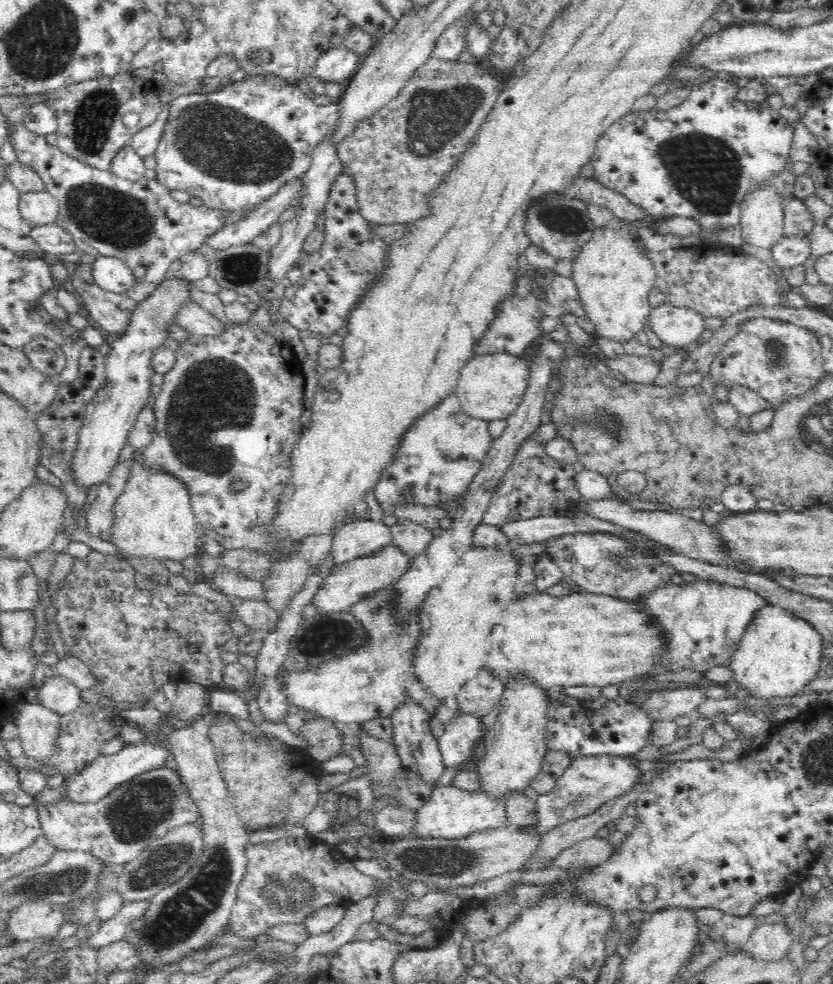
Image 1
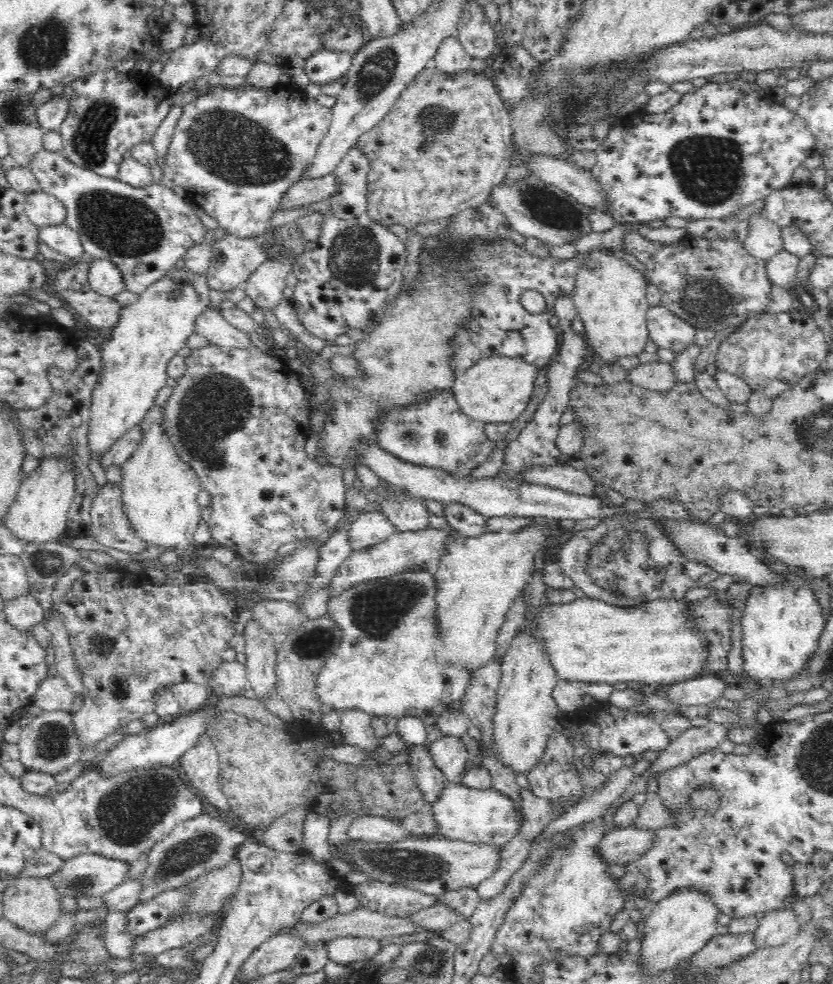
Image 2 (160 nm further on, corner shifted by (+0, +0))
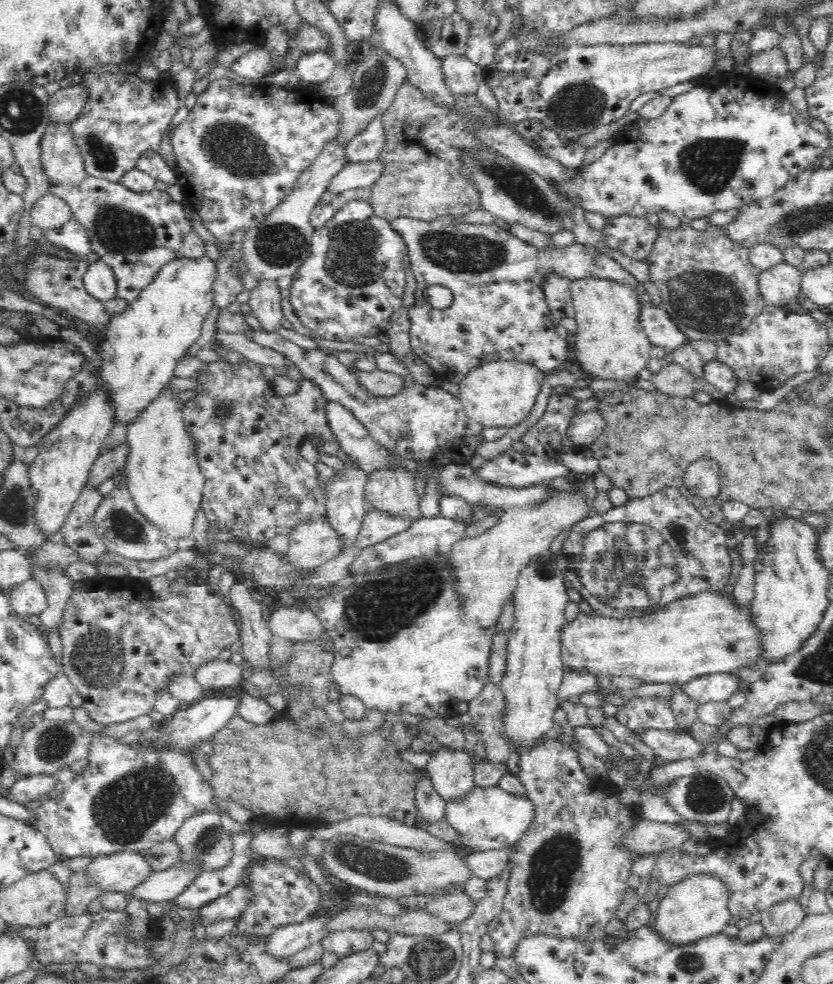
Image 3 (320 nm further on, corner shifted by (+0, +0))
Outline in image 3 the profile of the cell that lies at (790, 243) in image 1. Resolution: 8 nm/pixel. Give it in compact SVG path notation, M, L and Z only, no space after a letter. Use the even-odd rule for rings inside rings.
M782 261L761 272L759 289L766 305L782 306L802 299L802 269Z

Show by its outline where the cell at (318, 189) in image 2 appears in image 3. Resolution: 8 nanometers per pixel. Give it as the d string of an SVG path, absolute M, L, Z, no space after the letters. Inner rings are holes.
M379 160L360 164L346 163L346 166L326 185L325 190L338 196L346 190L371 188L381 175L382 167Z

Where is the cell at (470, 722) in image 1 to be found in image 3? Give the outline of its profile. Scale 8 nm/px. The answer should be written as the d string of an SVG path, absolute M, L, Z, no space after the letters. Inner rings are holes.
M445 745L430 753L426 771L446 802L461 797L475 787L475 761L464 749L453 749Z

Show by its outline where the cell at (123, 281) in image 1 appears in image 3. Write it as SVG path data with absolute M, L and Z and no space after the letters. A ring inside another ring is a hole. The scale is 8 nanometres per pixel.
M103 260L89 263L88 270L83 279L86 291L98 300L108 300L116 297L117 281L116 275Z

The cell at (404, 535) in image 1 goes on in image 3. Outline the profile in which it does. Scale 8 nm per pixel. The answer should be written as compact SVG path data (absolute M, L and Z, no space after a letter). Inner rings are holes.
M388 468L388 471L374 472L368 476L365 486L366 504L370 503L375 511L388 514L392 517L402 517L410 523L421 520L420 497L416 494L414 477L408 475L403 468Z

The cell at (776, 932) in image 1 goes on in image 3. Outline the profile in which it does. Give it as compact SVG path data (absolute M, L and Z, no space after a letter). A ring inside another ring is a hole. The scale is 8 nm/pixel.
M797 899L774 904L772 908L762 911L758 919L762 923L763 934L774 940L796 930L805 916L806 911Z

